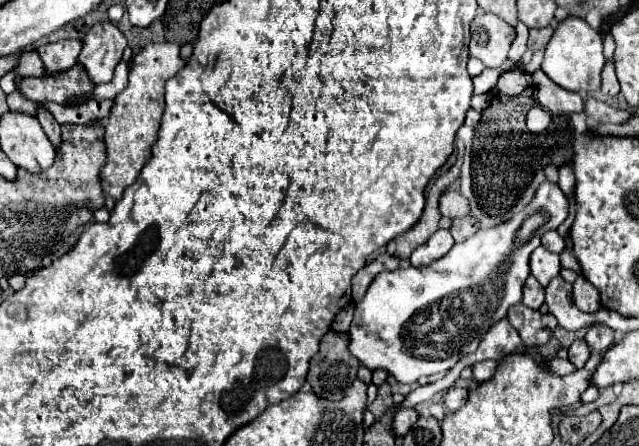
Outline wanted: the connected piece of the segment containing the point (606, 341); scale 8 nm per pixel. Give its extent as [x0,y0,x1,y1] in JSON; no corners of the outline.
[586,324,614,352]

